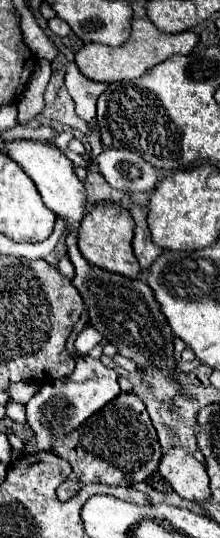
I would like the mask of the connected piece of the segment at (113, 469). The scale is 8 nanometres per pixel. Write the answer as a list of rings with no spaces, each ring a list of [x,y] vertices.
[[[120,394],[94,416],[90,416],[82,426],[54,440],[52,452],[72,464],[70,478],[58,488],[58,498],[66,502],[82,486],[92,482],[108,486],[132,486],[146,480],[158,470],[162,448],[144,402],[136,394]]]

